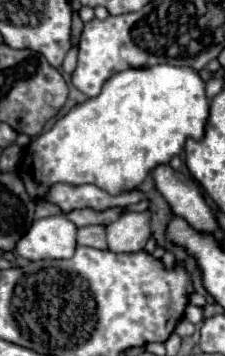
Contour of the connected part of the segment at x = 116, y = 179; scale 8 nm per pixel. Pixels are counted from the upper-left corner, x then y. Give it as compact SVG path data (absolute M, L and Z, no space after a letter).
M156 65L152 69L126 69L112 75L104 83L98 97L74 105L64 117L54 123L50 131L38 135L38 139L30 143L30 147L24 151L20 177L32 197L46 197L48 185L54 183L94 183L106 193L118 195L124 189L134 189L142 185L156 165L170 163L170 159L182 151L186 137L200 139L204 135L206 119L208 99L204 93L204 81L190 67Z

